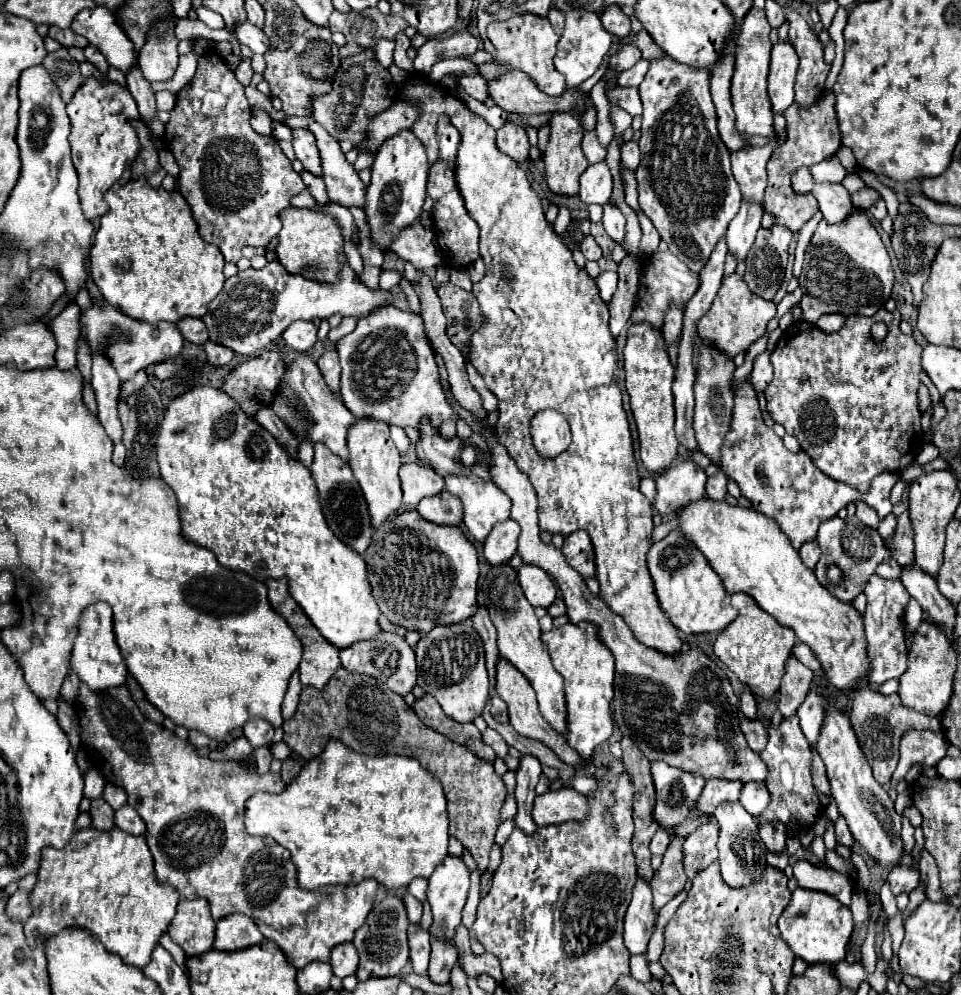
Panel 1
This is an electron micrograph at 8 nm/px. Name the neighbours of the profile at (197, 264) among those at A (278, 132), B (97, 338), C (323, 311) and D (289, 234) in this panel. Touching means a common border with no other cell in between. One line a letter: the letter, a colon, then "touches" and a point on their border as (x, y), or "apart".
A: apart
B: touches (137, 319)
C: touches (213, 299)
D: apart

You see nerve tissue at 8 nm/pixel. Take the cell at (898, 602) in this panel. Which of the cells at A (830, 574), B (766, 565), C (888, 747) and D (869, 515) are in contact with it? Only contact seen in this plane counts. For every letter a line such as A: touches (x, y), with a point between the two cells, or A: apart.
A: touches (867, 582)
B: touches (866, 645)
C: touches (870, 686)
D: apart

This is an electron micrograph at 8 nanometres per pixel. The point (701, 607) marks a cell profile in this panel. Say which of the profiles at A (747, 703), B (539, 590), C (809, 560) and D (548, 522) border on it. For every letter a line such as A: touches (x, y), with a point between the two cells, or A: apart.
A: apart
B: apart
C: apart
D: touches (656, 592)

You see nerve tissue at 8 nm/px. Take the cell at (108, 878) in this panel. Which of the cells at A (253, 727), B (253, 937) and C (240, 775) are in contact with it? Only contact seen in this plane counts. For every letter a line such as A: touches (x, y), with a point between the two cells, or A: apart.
A: apart
B: touches (214, 936)
C: touches (171, 886)

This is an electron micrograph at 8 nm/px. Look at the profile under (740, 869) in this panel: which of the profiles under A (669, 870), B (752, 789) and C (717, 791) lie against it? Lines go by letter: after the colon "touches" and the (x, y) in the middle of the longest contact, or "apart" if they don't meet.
A: apart
B: touches (746, 810)
C: touches (722, 803)

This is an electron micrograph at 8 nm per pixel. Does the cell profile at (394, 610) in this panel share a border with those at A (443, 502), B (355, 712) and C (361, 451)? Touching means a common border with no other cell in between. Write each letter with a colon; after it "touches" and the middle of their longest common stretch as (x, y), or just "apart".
A: touches (434, 522)
B: apart
C: touches (389, 517)

